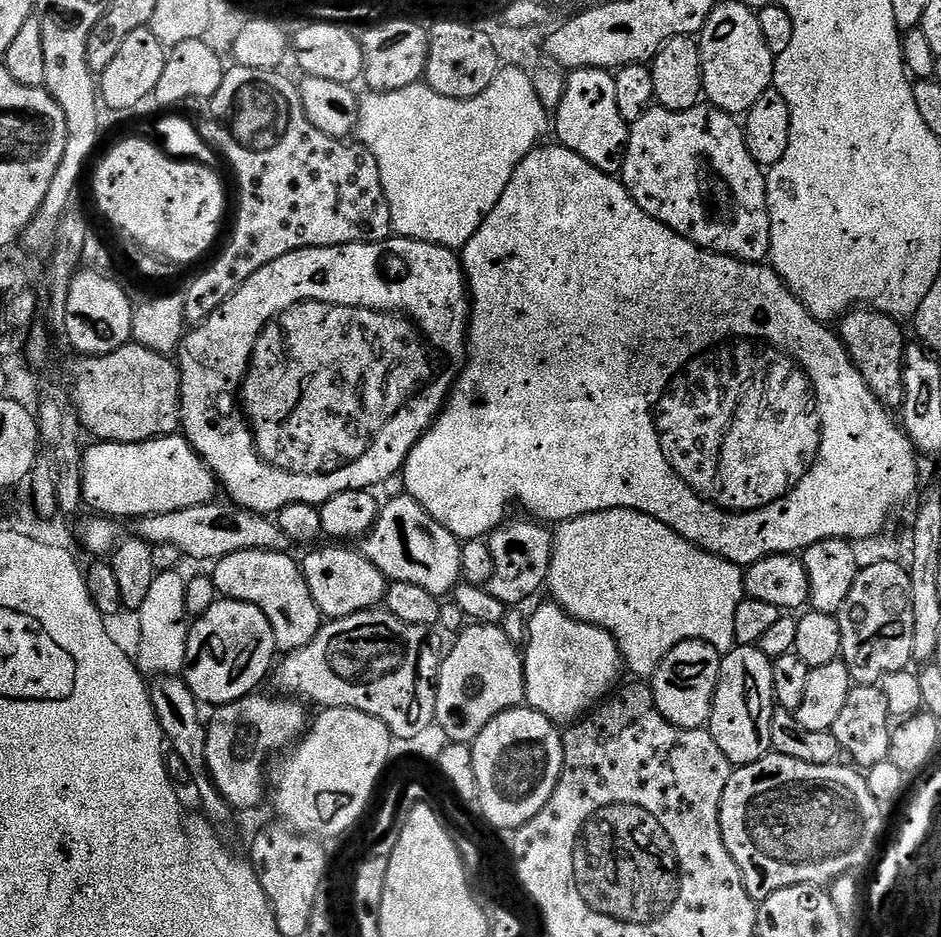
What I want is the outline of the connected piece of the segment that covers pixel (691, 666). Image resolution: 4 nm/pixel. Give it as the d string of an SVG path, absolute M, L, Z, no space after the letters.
M687 640L674 646L650 677L656 709L679 728L704 728L712 716L721 659L721 652L704 640Z

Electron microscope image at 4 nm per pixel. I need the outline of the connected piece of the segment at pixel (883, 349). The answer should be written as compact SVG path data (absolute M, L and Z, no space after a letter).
M867 306L849 311L838 324L840 341L850 354L852 364L862 374L862 378L866 378L866 386L874 390L874 394L885 406L898 406L904 401L902 370L906 339L904 340L900 324L901 321L897 317L888 316L885 312L878 312Z

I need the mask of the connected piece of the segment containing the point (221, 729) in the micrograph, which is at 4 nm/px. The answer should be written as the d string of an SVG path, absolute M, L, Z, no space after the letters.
M253 694L244 696L241 700L235 700L229 704L221 704L215 709L216 712L206 720L208 733L206 734L206 766L214 786L230 802L233 808L243 810L243 808L256 808L264 800L264 767L268 764L268 759L275 752L280 752L283 748L291 749L303 737L310 727L310 715L303 708L305 705L296 698L281 698L276 696L260 696Z

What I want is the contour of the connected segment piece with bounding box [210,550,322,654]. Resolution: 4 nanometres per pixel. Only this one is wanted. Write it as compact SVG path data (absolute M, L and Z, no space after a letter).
M242 550L215 561L216 569L210 572L212 585L221 597L250 602L262 609L274 630L277 649L284 654L305 648L322 627L322 617L310 594L310 586L306 586L303 567L290 557L288 552Z

